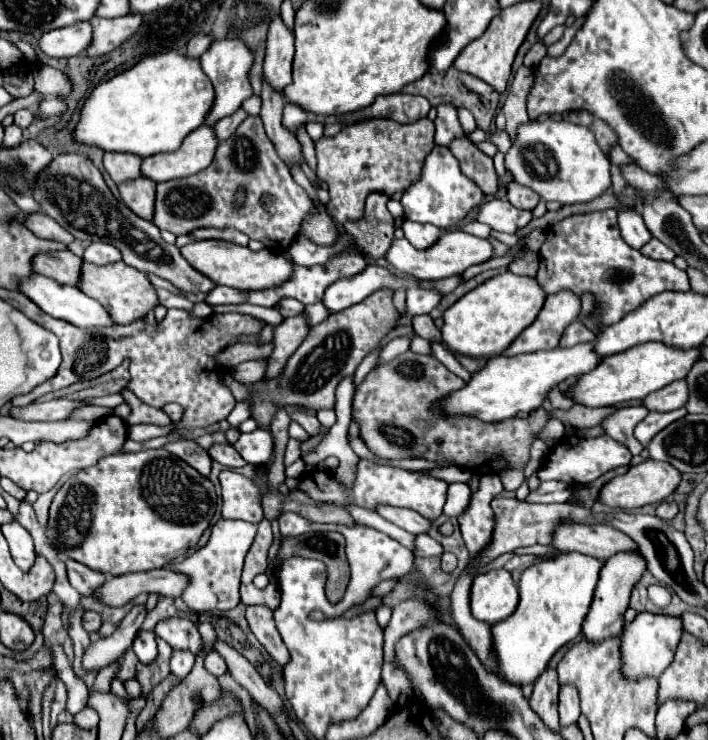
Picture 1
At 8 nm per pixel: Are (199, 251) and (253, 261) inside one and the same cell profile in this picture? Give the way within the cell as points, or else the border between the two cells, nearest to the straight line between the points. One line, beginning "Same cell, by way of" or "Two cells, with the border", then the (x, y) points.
Same cell, by way of (226, 256)

